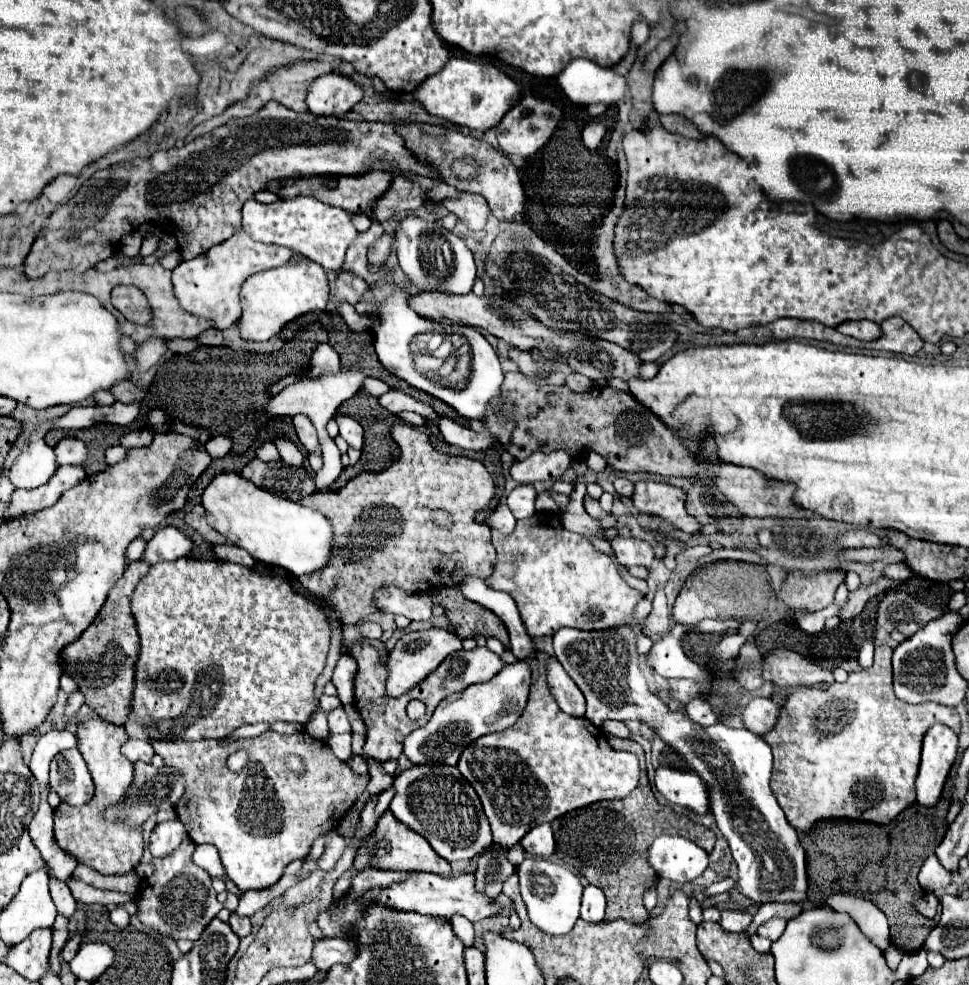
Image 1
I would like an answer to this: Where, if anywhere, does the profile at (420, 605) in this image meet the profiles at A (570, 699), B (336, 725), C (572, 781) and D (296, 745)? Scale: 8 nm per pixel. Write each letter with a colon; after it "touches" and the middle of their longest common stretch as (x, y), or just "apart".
A: apart
B: apart
C: apart
D: apart

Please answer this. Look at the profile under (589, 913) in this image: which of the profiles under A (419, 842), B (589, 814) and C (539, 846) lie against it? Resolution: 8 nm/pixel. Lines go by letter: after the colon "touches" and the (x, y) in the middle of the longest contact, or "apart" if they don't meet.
A: apart
B: touches (604, 897)
C: apart

